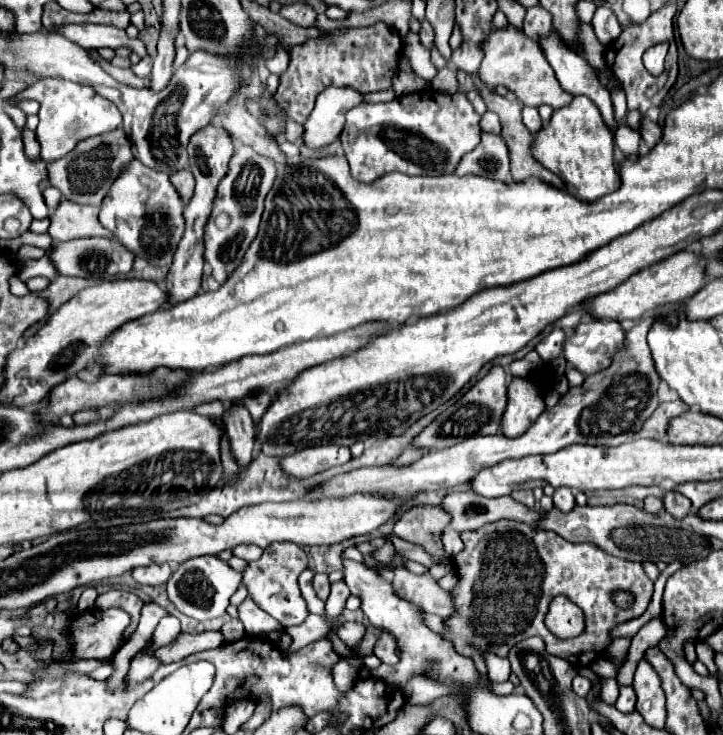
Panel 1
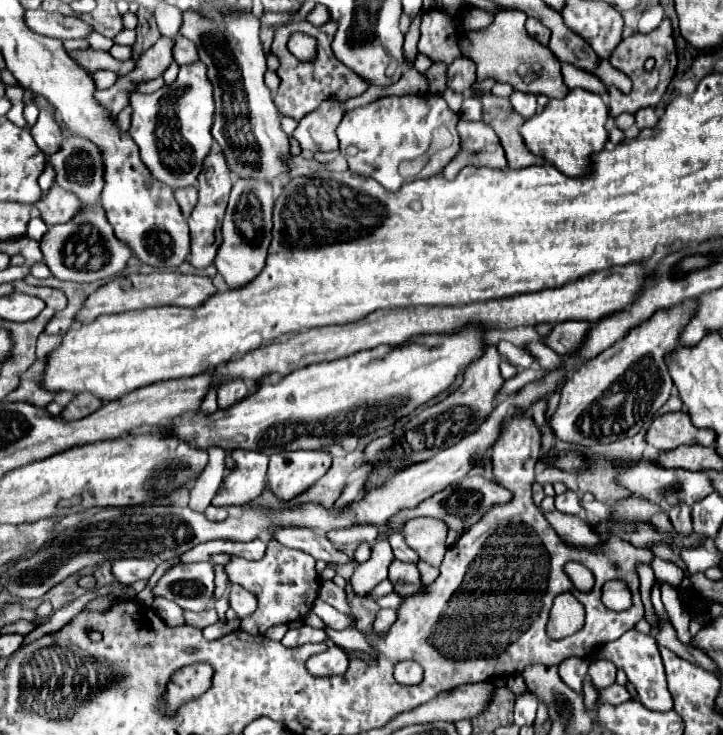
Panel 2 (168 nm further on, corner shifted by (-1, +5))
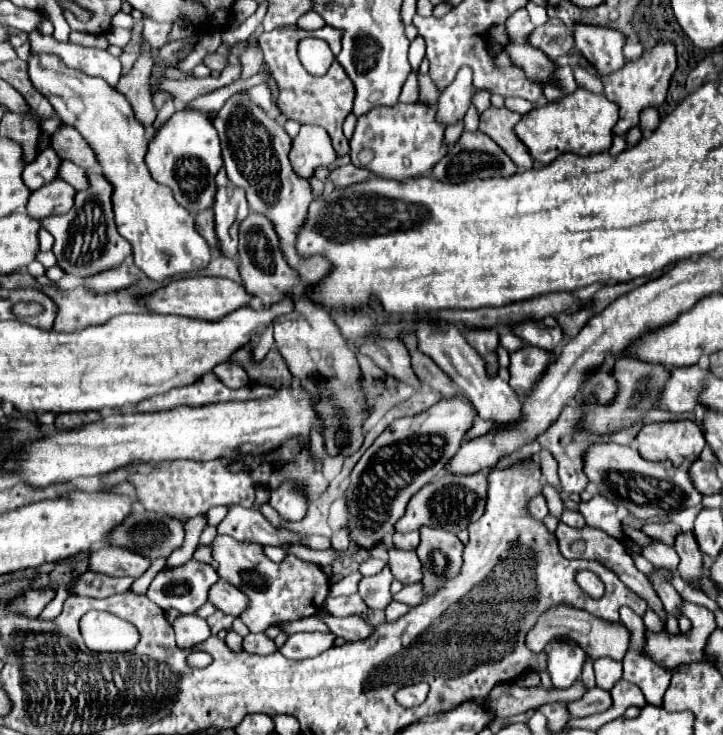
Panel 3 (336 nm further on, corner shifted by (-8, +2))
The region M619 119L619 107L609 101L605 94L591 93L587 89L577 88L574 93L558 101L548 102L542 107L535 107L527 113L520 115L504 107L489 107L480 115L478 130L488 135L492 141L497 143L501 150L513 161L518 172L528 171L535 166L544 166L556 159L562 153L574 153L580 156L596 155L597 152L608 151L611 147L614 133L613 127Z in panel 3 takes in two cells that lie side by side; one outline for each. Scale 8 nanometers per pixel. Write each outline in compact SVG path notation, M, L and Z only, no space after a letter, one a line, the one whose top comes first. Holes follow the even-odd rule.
M577 88L574 93L558 101L548 102L542 107L535 107L522 115L518 123L515 124L514 132L518 139L527 147L536 166L544 166L556 159L562 153L574 153L580 156L596 155L597 152L608 151L611 147L614 133L613 127L619 119L619 107L609 101L605 94L591 93L587 89Z
M489 107L480 115L480 123L478 130L488 135L492 141L497 143L501 150L513 161L518 172L528 171L536 165L527 151L527 147L523 145L515 135L515 124L521 119L520 113L511 111L504 107Z

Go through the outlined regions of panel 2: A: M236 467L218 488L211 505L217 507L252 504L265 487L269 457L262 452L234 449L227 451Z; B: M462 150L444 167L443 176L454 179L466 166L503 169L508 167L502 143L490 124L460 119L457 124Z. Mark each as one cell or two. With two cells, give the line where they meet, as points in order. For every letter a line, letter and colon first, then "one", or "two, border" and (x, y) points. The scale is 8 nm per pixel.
A: one
B: one

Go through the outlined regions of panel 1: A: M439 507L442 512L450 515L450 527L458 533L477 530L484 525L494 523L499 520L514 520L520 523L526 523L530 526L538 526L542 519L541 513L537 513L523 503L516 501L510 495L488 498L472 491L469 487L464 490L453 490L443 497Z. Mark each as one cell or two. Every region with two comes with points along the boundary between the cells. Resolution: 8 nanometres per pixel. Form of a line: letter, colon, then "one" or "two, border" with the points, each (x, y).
A: one

